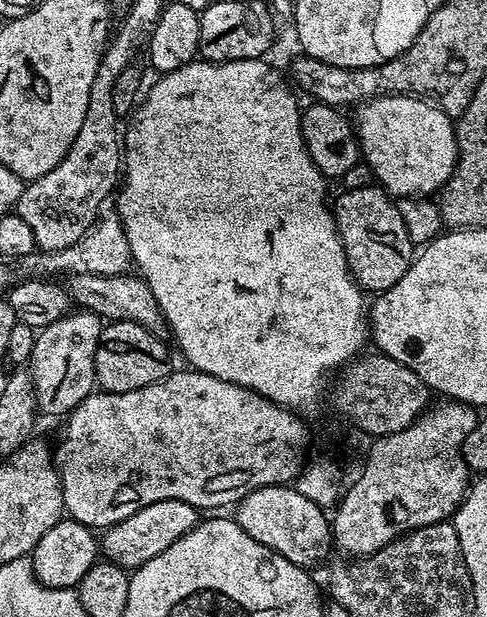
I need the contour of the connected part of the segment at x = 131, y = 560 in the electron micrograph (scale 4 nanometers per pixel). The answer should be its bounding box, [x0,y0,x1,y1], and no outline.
[102,500,198,570]

